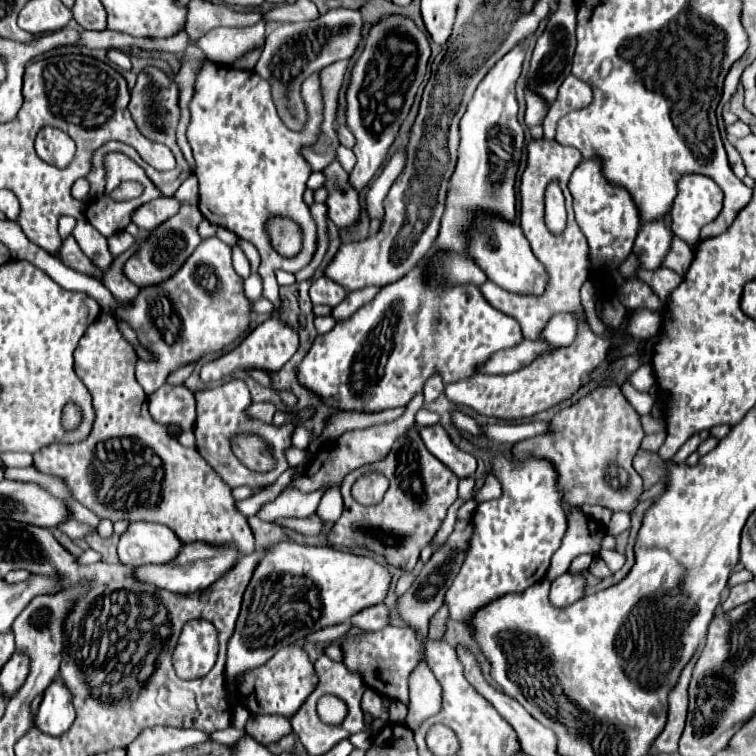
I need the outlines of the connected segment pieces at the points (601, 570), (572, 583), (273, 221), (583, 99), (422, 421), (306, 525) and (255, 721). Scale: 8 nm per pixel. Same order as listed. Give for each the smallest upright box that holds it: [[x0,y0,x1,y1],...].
[[589,557,611,579],[551,575,585,607],[265,217,301,257],[543,75,593,139],[415,409,440,426],[275,515,323,535],[245,715,291,745]]

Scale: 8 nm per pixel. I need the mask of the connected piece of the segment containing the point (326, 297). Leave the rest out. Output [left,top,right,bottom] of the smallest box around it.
[309,275,349,307]

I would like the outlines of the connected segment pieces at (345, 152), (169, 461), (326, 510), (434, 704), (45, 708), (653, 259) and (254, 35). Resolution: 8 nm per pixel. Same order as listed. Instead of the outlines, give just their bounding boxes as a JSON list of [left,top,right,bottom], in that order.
[[337,147,355,173],[33,313,255,555],[317,487,343,519],[407,663,441,729],[35,679,75,737],[633,221,673,271],[193,23,265,63]]

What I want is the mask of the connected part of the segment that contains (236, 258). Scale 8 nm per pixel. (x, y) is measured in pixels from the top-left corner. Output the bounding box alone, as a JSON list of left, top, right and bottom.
[231,245,249,279]

